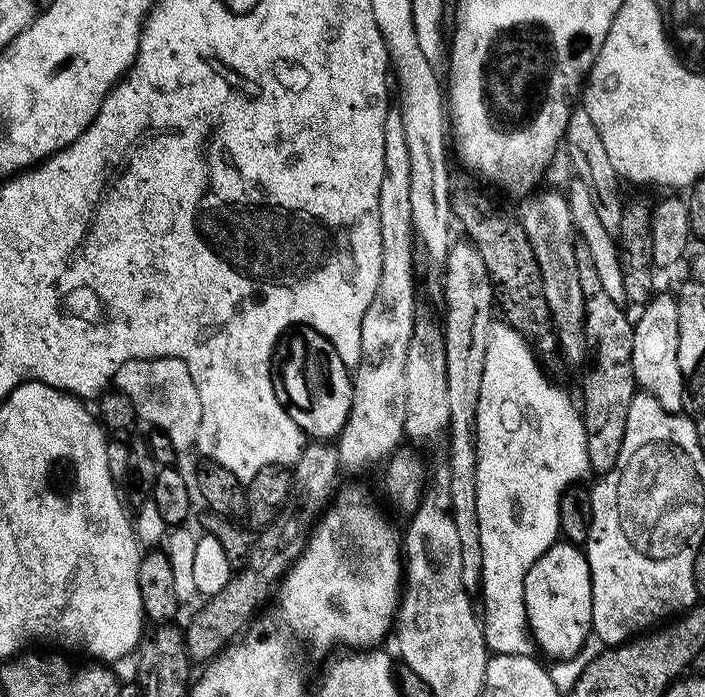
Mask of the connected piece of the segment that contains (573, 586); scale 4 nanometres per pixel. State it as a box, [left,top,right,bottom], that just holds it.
[524,543,592,661]

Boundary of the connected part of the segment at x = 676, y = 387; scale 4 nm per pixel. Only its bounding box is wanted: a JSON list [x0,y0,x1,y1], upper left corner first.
[632,292,685,412]

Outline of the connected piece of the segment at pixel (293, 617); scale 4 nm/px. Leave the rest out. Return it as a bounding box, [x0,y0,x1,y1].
[274,484,402,650]

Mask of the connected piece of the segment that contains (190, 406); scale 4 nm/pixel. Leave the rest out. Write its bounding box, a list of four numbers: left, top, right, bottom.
[114,356,202,454]

